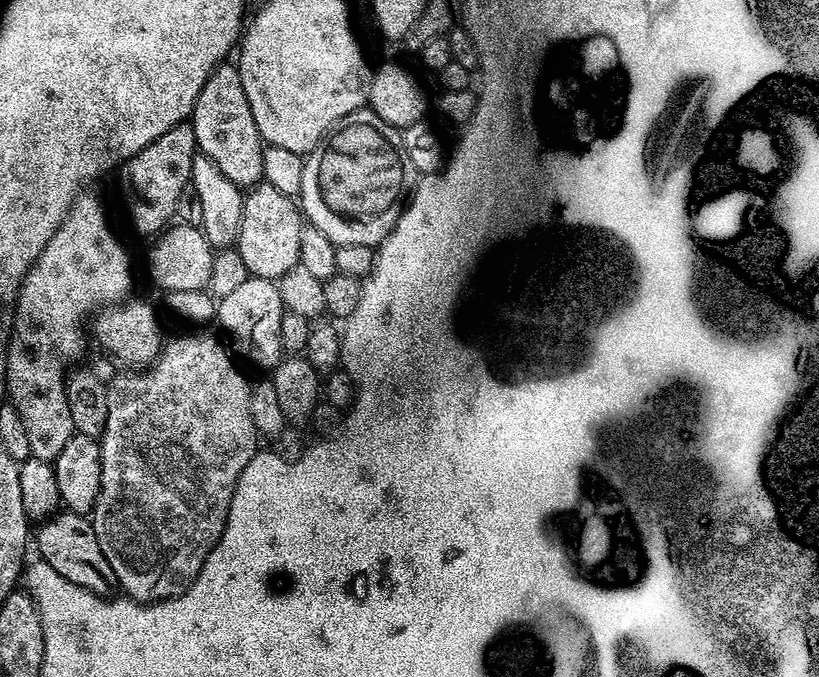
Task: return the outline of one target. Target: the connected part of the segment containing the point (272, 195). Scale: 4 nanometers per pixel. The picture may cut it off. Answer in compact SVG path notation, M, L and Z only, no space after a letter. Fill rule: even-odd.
M261 182L245 195L238 229L238 249L251 275L280 278L298 261L302 231L300 216L302 212L297 201L282 194L282 190L273 184Z

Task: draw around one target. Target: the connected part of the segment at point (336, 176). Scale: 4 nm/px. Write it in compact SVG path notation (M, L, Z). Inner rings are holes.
M375 112L373 116L364 116L360 124L352 124L352 128L337 127L327 137L319 156L320 169L315 170L314 179L328 184L324 196L328 196L340 212L352 212L352 216L375 212L378 220L396 223L413 191L412 175L416 172L412 165L413 153L406 150L401 129L378 118Z

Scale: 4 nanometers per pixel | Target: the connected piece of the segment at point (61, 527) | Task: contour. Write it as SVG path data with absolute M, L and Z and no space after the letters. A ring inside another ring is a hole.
M57 511L55 514L39 521L40 529L34 532L34 548L36 546L39 559L45 560L64 580L74 582L76 588L88 588L97 594L108 594L116 584L116 575L98 542L92 529L92 521L87 515Z

